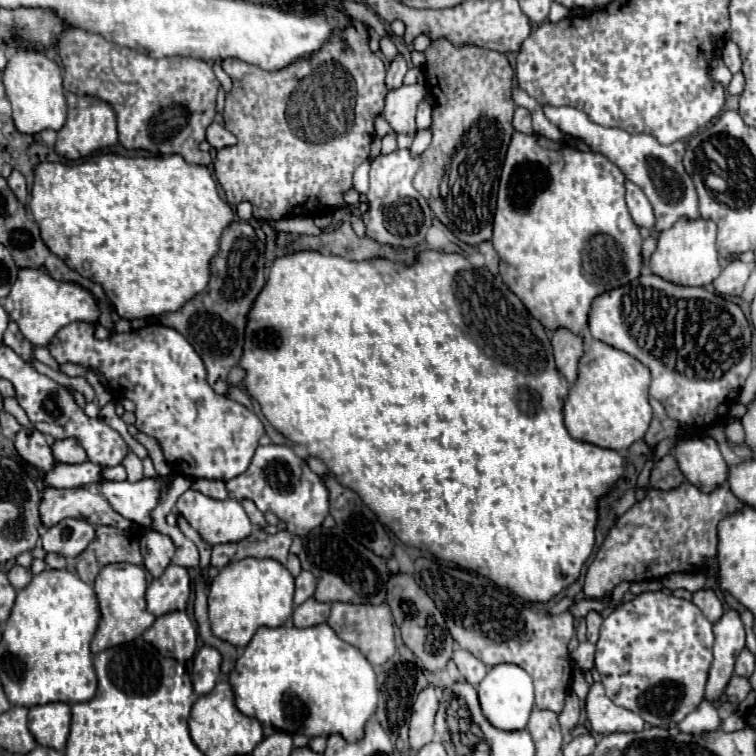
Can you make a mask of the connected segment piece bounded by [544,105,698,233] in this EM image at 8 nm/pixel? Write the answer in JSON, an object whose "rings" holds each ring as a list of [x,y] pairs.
{"rings":[[[546,105],[544,115],[564,135],[580,139],[586,145],[590,145],[596,153],[602,153],[604,157],[610,157],[610,161],[614,161],[614,165],[618,165],[618,169],[622,169],[626,179],[636,183],[646,193],[648,201],[654,207],[654,215],[656,215],[654,231],[656,233],[660,233],[664,229],[670,229],[670,225],[674,225],[678,221],[678,217],[682,217],[682,215],[692,217],[692,219],[698,217],[698,195],[696,195],[694,183],[690,181],[690,177],[688,177],[688,173],[684,171],[684,165],[682,165],[682,157],[684,157],[684,151],[686,151],[684,141],[676,141],[672,145],[660,145],[648,133],[630,135],[624,129],[600,127],[600,125],[592,123],[588,119],[588,115],[580,109],[576,109],[576,107]]]}

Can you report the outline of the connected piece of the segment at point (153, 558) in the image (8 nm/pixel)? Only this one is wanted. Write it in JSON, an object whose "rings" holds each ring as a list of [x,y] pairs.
{"rings":[[[144,531],[140,539],[140,549],[144,555],[144,567],[154,579],[158,579],[164,573],[166,565],[172,563],[174,543],[170,541],[170,537],[158,531]]]}

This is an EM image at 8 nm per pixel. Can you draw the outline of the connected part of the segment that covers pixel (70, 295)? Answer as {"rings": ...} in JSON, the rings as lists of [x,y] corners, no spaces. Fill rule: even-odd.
{"rings":[[[20,269],[16,283],[12,285],[10,295],[4,301],[4,309],[8,311],[10,319],[20,327],[22,335],[28,337],[32,343],[48,345],[48,341],[56,335],[58,329],[72,321],[98,321],[98,305],[92,293],[76,283],[54,281],[46,269]]]}

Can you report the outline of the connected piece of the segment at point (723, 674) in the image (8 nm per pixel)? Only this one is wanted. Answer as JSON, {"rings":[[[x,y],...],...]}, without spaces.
{"rings":[[[728,609],[720,621],[714,623],[714,661],[708,673],[704,699],[716,703],[734,675],[734,663],[738,653],[744,649],[744,625],[736,611]]]}

